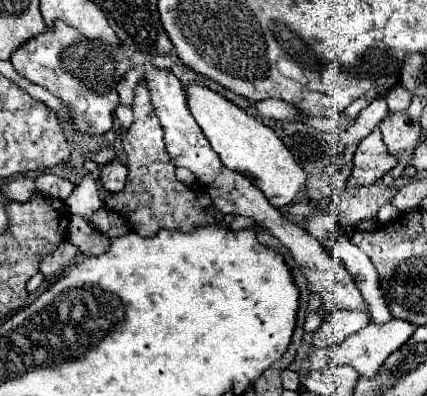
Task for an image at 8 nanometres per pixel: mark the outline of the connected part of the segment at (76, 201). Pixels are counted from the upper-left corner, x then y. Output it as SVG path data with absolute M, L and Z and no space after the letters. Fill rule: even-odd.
M92 173L82 177L80 185L66 199L66 205L68 205L70 213L82 215L82 217L88 217L90 213L94 213L96 209L102 207L102 201L98 197L98 185L96 185L96 179L92 177Z

